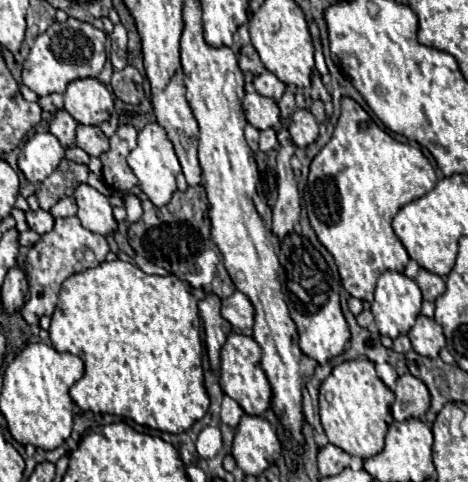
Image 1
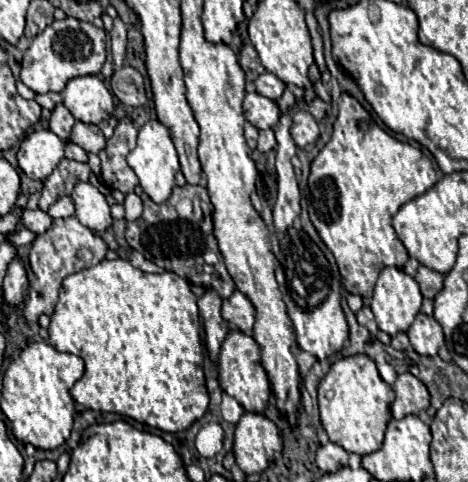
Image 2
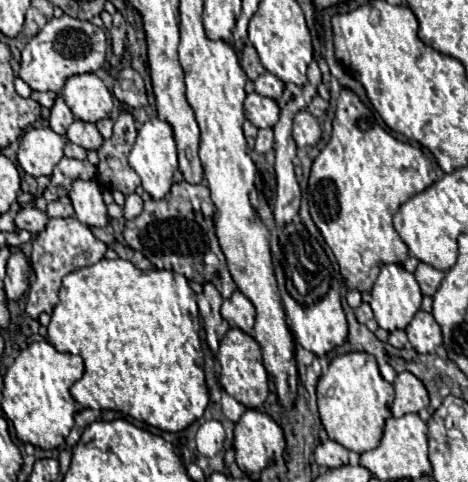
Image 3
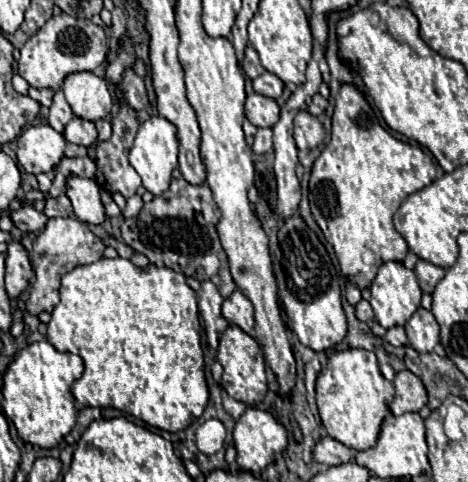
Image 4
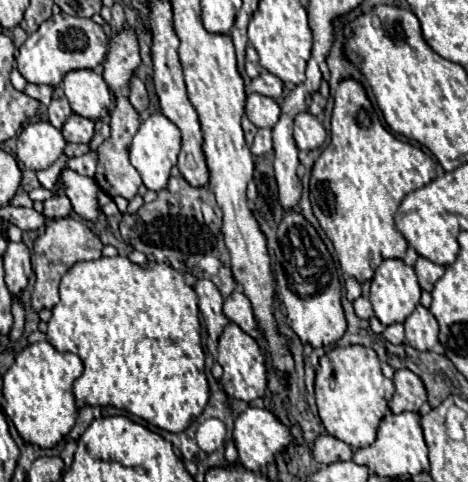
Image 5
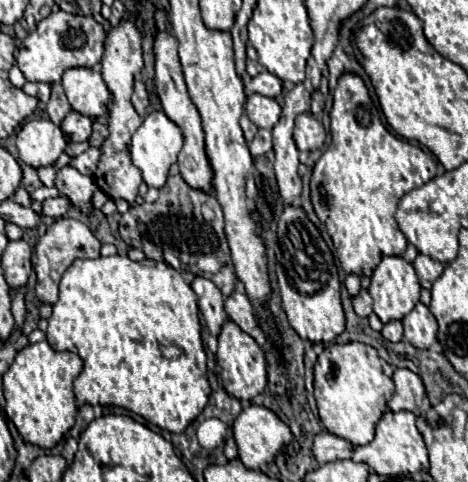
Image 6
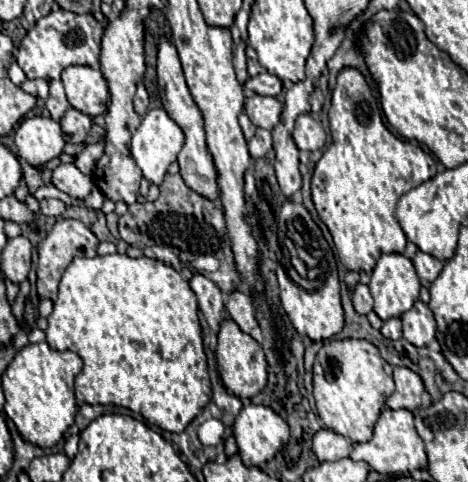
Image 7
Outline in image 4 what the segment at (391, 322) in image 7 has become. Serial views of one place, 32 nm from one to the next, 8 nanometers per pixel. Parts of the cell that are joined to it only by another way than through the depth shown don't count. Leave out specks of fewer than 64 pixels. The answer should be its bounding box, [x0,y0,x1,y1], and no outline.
[384,326,408,346]

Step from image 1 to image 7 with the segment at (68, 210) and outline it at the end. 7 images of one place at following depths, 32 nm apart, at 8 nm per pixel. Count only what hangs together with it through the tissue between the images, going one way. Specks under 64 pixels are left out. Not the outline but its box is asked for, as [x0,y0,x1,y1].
[40,198,64,216]

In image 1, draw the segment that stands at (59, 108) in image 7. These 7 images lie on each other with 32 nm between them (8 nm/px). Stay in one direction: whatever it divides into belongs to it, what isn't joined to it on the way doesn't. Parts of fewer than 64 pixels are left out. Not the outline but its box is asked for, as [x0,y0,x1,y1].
[50,110,76,148]

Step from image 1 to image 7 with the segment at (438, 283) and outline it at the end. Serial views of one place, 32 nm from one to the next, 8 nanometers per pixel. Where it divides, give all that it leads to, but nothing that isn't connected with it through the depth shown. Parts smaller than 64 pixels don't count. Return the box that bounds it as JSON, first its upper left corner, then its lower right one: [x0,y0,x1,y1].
[414,252,442,286]

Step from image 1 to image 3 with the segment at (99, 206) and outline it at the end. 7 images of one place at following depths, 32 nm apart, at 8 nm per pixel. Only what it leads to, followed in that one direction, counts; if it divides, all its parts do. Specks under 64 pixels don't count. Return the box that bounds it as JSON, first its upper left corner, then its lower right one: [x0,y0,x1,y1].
[68,178,110,228]

